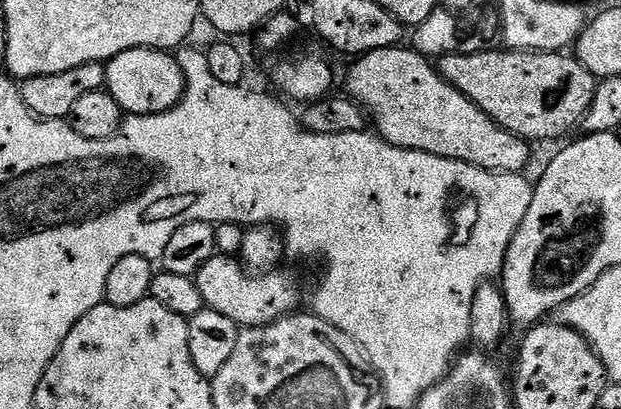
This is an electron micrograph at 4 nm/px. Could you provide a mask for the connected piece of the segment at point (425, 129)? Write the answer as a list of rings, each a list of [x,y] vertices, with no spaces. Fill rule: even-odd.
[[[411,46],[375,49],[354,59],[349,73],[345,76],[345,88],[348,99],[360,104],[371,117],[376,135],[386,140],[391,146],[403,150],[415,150],[435,154],[444,160],[467,162],[476,168],[488,172],[524,173],[529,164],[530,145],[515,134],[499,127],[471,98],[467,98],[455,86],[444,80],[434,61],[428,56],[420,56]]]

